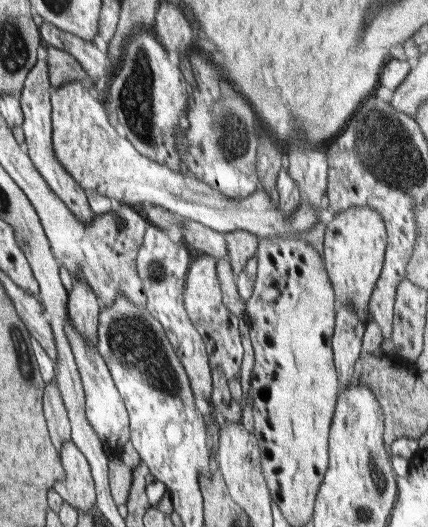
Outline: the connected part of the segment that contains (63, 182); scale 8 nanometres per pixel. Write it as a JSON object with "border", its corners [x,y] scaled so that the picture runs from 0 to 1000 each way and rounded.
{"border":[[[96,76],[93,91],[86,99],[89,116],[65,137],[56,154],[56,165],[47,173],[44,194],[56,218],[56,231],[49,237],[58,256],[56,279],[75,309],[107,342],[117,359],[154,385],[154,393],[173,404],[173,412],[182,419],[192,419],[196,427],[210,427],[222,404],[206,385],[203,368],[182,351],[180,343],[173,343],[173,336],[164,336],[164,328],[136,309],[136,302],[126,294],[126,283],[121,283],[119,180],[126,165],[117,159],[117,144],[112,142],[110,89],[110,83]]]}

